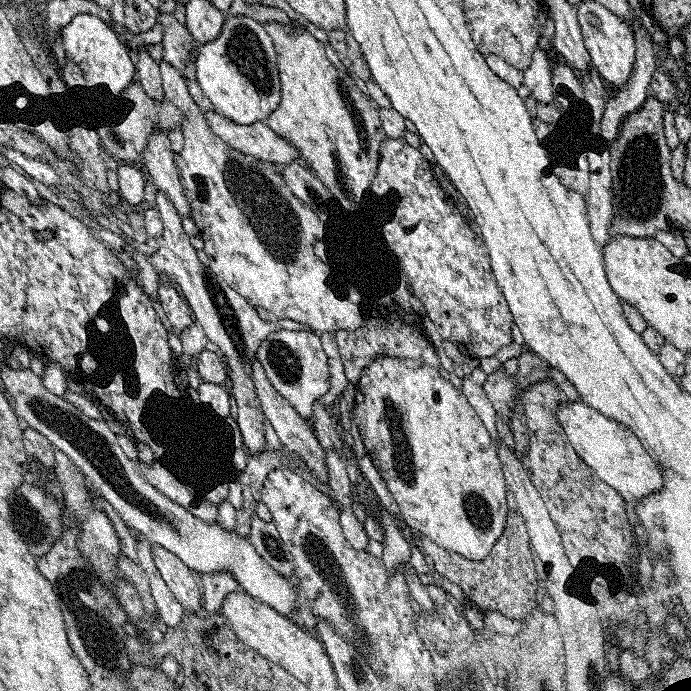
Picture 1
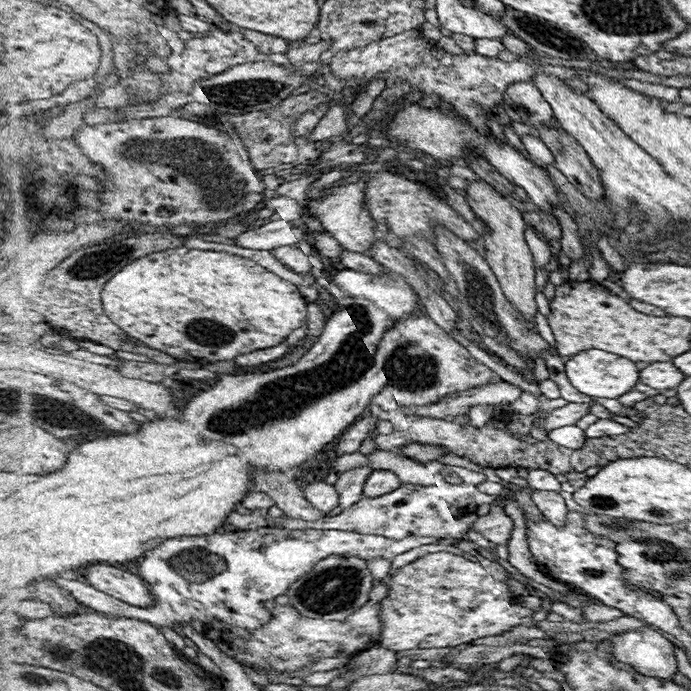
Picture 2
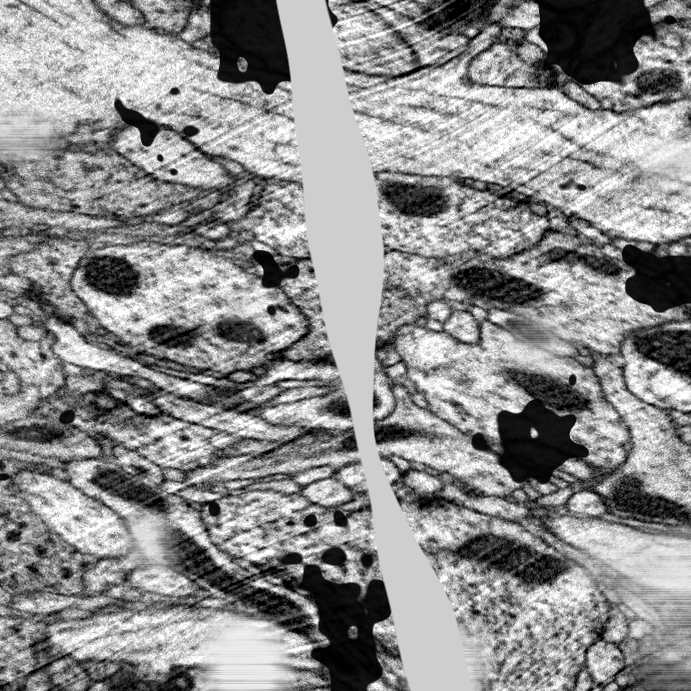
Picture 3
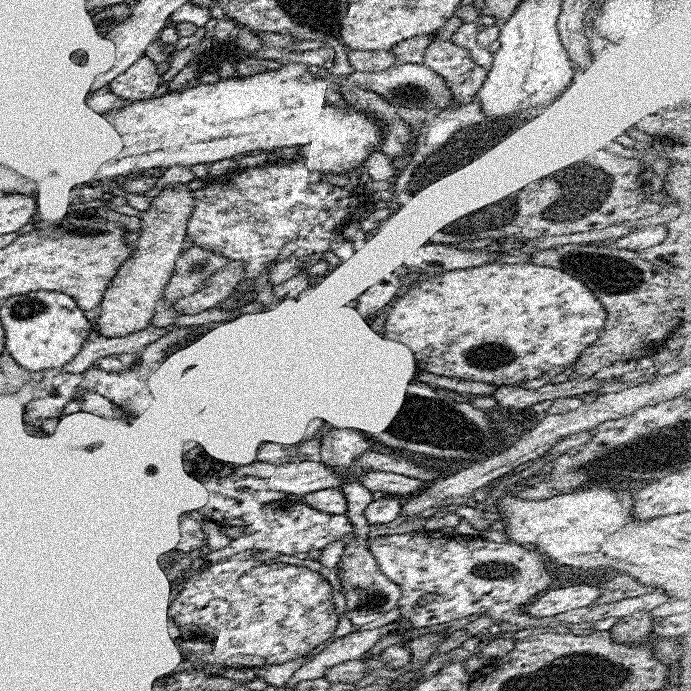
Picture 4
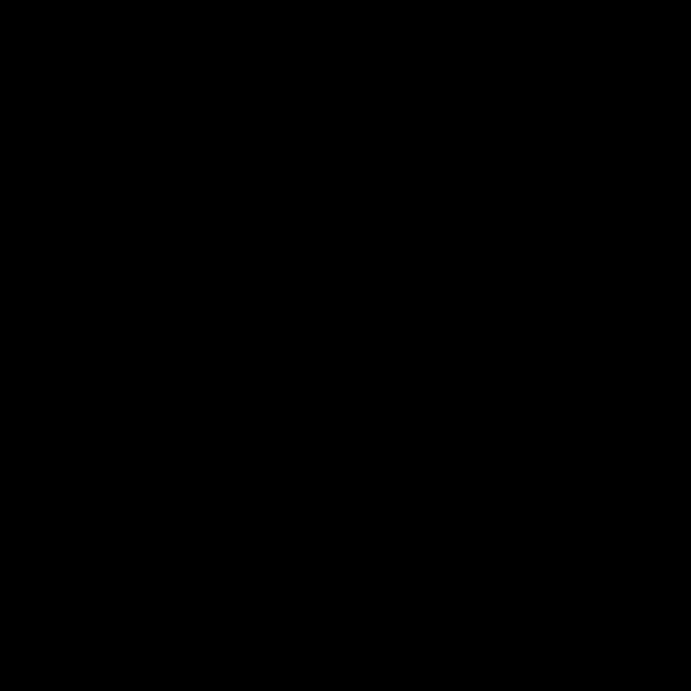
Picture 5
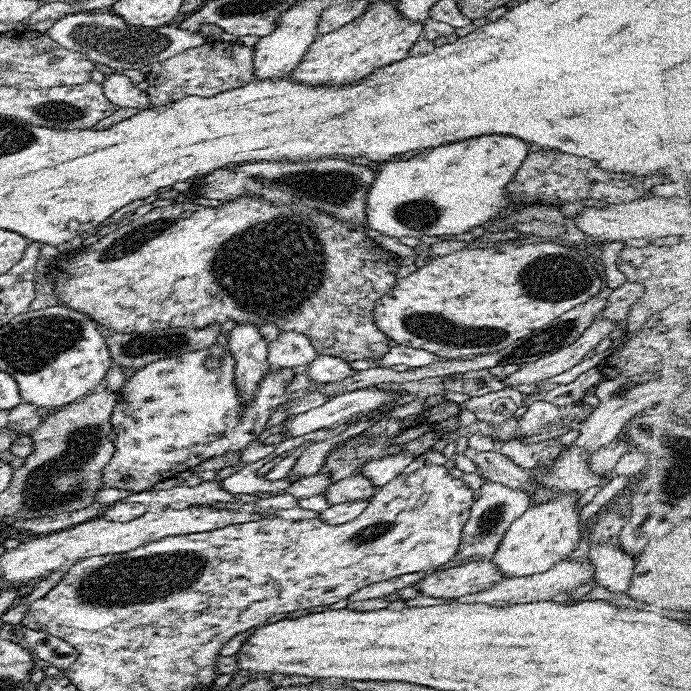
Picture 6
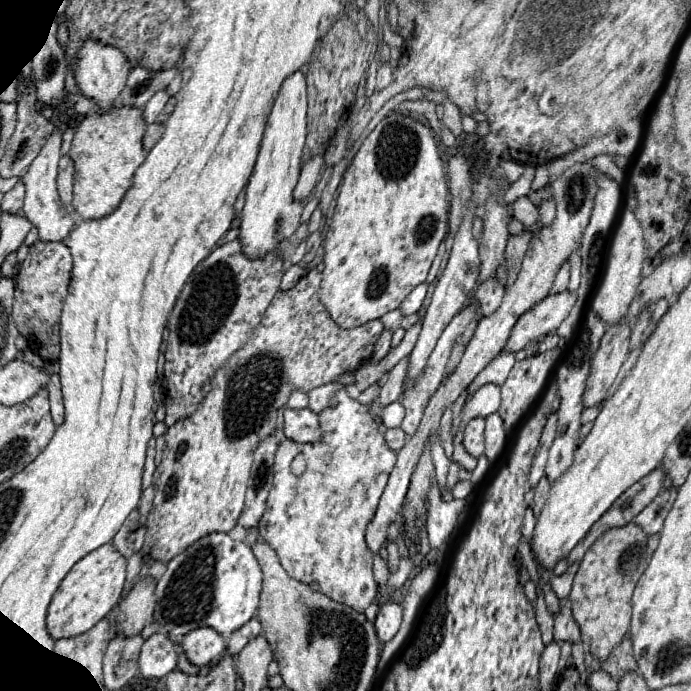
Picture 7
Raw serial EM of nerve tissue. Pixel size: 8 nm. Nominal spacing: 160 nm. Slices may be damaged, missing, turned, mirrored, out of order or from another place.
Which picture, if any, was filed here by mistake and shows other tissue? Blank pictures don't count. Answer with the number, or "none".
none

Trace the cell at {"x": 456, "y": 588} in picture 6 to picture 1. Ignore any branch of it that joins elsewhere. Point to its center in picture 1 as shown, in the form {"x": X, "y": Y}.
{"x": 179, "y": 578}

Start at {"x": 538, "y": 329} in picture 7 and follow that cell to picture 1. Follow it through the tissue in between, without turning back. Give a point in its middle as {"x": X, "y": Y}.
{"x": 233, "y": 324}

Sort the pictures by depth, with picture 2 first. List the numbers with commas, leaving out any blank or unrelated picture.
2, 4, 1, 3, 7, 6

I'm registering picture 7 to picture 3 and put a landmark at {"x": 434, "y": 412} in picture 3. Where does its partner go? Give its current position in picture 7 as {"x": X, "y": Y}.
{"x": 394, "y": 447}

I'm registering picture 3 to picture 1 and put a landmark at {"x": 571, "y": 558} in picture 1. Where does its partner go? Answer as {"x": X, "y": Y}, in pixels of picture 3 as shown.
{"x": 42, "y": 204}

